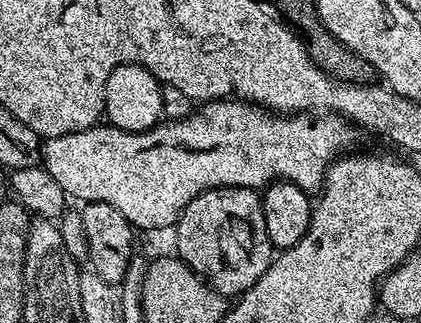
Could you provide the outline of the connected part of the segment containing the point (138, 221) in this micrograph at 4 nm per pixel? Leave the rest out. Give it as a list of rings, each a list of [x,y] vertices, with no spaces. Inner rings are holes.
[[[229,98],[227,100],[210,100],[204,103],[201,103],[199,107],[197,107],[189,116],[186,118],[182,118],[181,120],[170,120],[165,119],[163,122],[155,124],[153,128],[150,130],[146,130],[145,132],[127,132],[126,130],[122,130],[121,128],[114,128],[109,126],[107,123],[101,122],[96,125],[95,128],[87,128],[86,130],[78,130],[74,134],[62,134],[61,136],[49,136],[47,139],[43,141],[42,144],[42,167],[49,172],[50,176],[54,178],[55,182],[58,182],[58,185],[62,188],[68,198],[80,200],[79,202],[87,202],[93,204],[94,202],[106,202],[110,206],[114,206],[114,210],[118,210],[118,214],[122,214],[122,218],[126,218],[132,224],[133,229],[140,230],[140,228],[145,228],[146,231],[152,232],[155,228],[168,228],[171,229],[176,223],[180,220],[180,216],[186,210],[186,206],[190,203],[194,198],[198,198],[198,194],[202,194],[203,192],[208,192],[212,188],[250,188],[253,190],[263,189],[265,186],[269,184],[274,184],[278,180],[289,180],[291,184],[294,186],[298,186],[302,191],[307,192],[309,194],[315,193],[317,189],[323,185],[324,182],[324,173],[328,171],[328,167],[339,157],[345,155],[353,147],[352,143],[356,140],[356,132],[358,133],[357,125],[347,121],[343,116],[338,116],[335,114],[320,114],[320,115],[312,115],[312,114],[277,114],[275,112],[270,112],[266,108],[260,107],[259,104],[250,104],[247,100],[238,100],[235,98]]]

